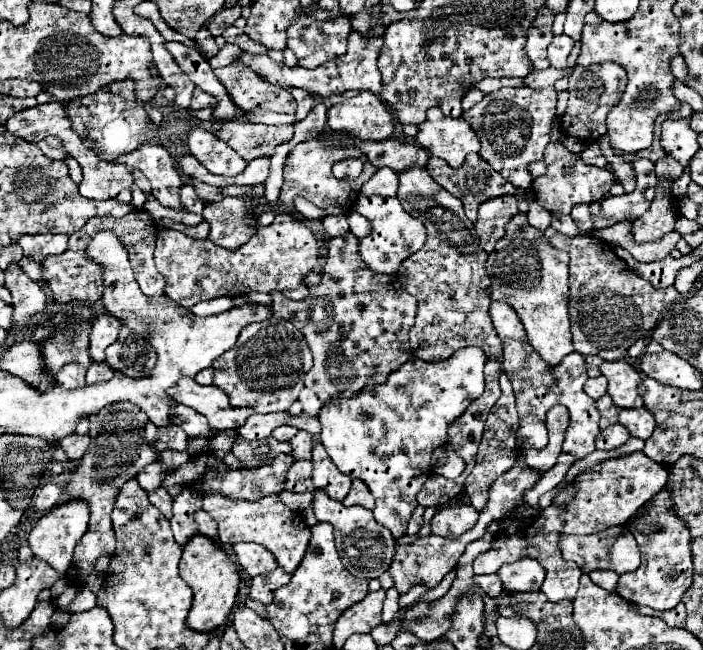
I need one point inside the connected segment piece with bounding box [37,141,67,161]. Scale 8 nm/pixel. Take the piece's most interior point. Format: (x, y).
(54, 152)

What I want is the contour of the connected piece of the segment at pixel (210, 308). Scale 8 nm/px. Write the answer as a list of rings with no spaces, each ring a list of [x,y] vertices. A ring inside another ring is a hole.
[[[217,297],[217,299],[209,299],[209,301],[197,303],[191,311],[193,311],[195,315],[205,317],[205,315],[219,315],[219,313],[225,313],[225,311],[229,311],[231,307],[233,307],[233,299],[229,299],[229,297]]]

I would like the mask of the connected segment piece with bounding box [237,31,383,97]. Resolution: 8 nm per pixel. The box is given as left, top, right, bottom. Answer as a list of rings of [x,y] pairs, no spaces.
[[[351,33],[349,35],[349,49],[341,59],[323,63],[317,69],[303,69],[303,67],[289,67],[283,63],[283,67],[277,67],[277,63],[273,63],[267,55],[251,55],[251,53],[241,53],[237,57],[239,63],[245,63],[247,67],[251,67],[259,77],[263,77],[265,81],[279,85],[283,89],[305,89],[309,95],[319,95],[319,97],[331,97],[331,95],[341,95],[349,89],[355,91],[371,91],[371,93],[379,93],[381,91],[381,73],[377,69],[377,57],[381,51],[381,39],[383,37],[363,37],[359,33]]]

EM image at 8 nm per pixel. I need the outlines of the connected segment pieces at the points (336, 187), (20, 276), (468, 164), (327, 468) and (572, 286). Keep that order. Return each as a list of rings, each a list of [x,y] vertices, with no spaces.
[[[309,139],[309,141],[303,141],[299,145],[295,145],[289,155],[287,155],[287,161],[285,161],[285,181],[283,181],[283,189],[281,189],[281,197],[279,197],[279,203],[285,207],[285,209],[293,209],[293,199],[297,195],[309,199],[311,203],[315,203],[317,207],[325,209],[327,215],[347,215],[353,211],[353,203],[357,203],[357,197],[359,197],[359,191],[361,191],[361,185],[371,179],[375,173],[377,173],[377,167],[371,165],[369,161],[365,161],[365,169],[363,173],[353,179],[353,181],[341,181],[341,179],[335,179],[333,177],[333,171],[331,167],[349,157],[349,155],[363,155],[359,149],[353,153],[353,147],[345,147],[341,141],[337,143],[331,143],[331,141],[323,141],[323,139]]]
[[[13,265],[5,271],[5,287],[13,295],[13,323],[17,327],[27,327],[31,317],[45,309],[45,291],[39,283],[31,281],[19,265]]]
[[[477,153],[469,155],[465,159],[465,163],[459,167],[459,169],[449,169],[449,165],[443,161],[443,159],[437,159],[437,157],[431,157],[429,163],[427,163],[427,169],[429,169],[429,175],[449,193],[453,193],[453,197],[457,197],[463,207],[465,207],[465,213],[471,221],[477,219],[477,207],[487,199],[483,193],[517,193],[517,189],[511,185],[511,183],[505,183],[505,179],[501,179],[501,175],[497,175],[497,171],[493,171],[493,167],[489,167],[489,163],[485,163]]]
[[[319,443],[313,449],[313,485],[321,491],[325,491],[331,499],[343,501],[351,489],[349,475],[341,475],[337,467],[333,467],[333,461],[329,459],[325,447]]]
[[[553,227],[545,231],[545,237],[549,243],[557,249],[563,249],[569,253],[569,315],[571,315],[571,333],[573,333],[573,347],[581,355],[599,355],[605,361],[617,361],[627,357],[627,349],[637,339],[649,339],[657,321],[661,319],[667,305],[677,303],[681,299],[681,293],[677,293],[675,287],[667,289],[655,289],[649,281],[635,275],[623,259],[615,255],[615,251],[609,247],[609,243],[597,239],[597,237],[567,237]]]

